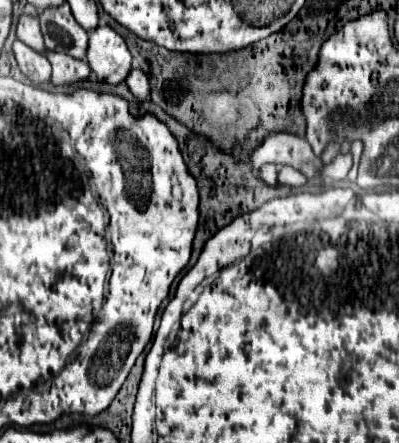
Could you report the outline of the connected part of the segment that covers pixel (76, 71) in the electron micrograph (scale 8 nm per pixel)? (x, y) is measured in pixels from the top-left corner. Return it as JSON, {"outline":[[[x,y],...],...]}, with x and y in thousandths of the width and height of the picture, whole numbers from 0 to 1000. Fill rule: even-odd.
{"outline":[[[118,113],[118,135],[133,149],[128,181],[143,194],[223,176],[223,144],[213,135],[188,135],[183,126],[158,126],[158,122],[128,117],[128,113]]]}

